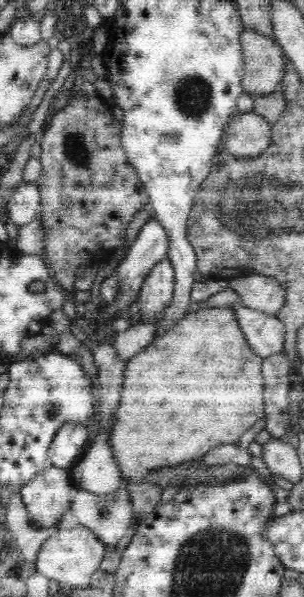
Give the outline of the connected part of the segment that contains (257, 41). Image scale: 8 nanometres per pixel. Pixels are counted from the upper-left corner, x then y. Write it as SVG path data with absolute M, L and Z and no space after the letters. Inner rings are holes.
M244 28L240 37L240 49L244 61L241 85L243 91L257 95L273 93L285 75L288 58L274 39L253 28Z

